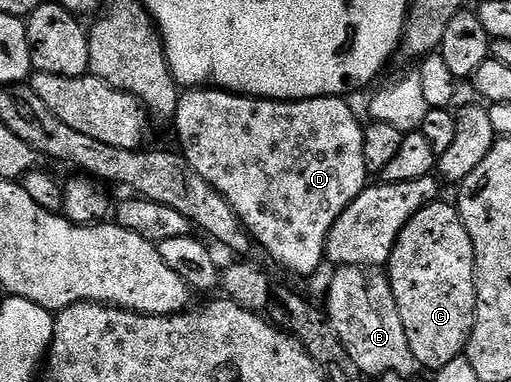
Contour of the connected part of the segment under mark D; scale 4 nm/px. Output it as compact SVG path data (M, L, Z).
M191 87L186 90L179 98L179 106L175 112L175 120L173 122L173 128L175 128L175 133L179 136L178 148L183 154L183 158L189 163L189 167L193 167L193 171L197 171L197 175L201 175L201 179L205 179L205 183L209 183L214 187L221 196L229 203L229 207L233 207L233 211L241 219L241 223L247 229L247 234L249 234L256 246L259 245L280 265L283 269L288 269L291 273L296 273L299 277L307 277L310 273L315 273L319 269L319 264L324 264L325 254L327 251L327 236L329 231L333 227L333 223L337 223L337 219L341 219L341 215L345 211L345 207L349 207L349 203L353 203L353 199L357 199L357 195L361 195L364 189L368 188L369 185L369 174L367 168L365 167L365 151L363 150L363 130L364 126L359 125L359 121L355 118L355 113L353 110L347 106L348 102L341 97L314 97L308 101L264 101L262 97L244 97L240 94L230 92L225 89L212 89L210 87Z

